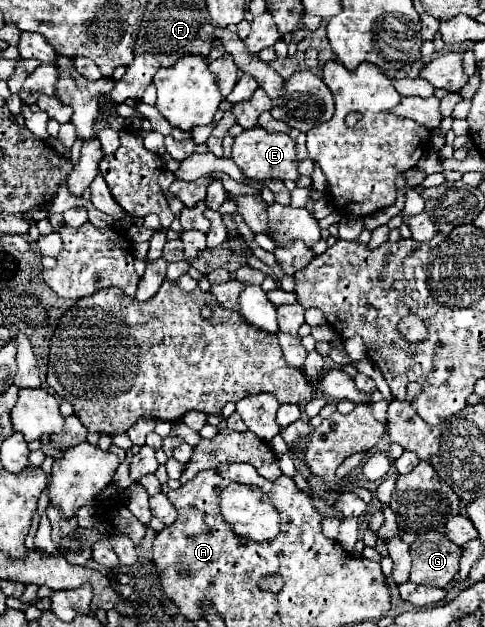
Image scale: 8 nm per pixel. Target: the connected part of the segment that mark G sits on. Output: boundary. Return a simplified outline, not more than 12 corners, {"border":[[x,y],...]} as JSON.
{"border":[[443,532],[411,544],[411,582],[445,588],[463,550]]}

